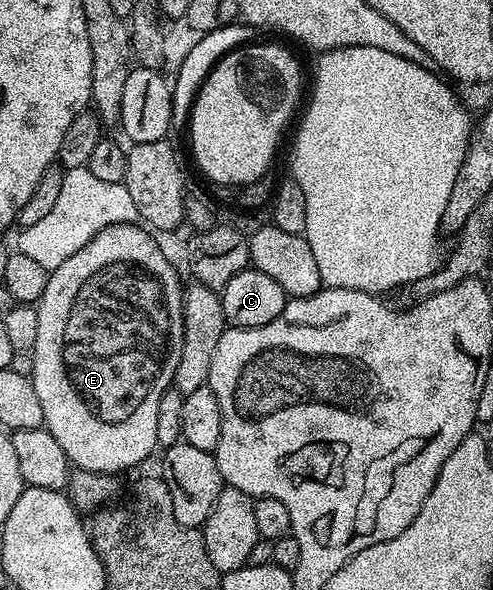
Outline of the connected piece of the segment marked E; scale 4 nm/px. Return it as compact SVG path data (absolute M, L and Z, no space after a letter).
M113 223L105 227L77 255L69 255L61 267L50 270L45 287L45 295L37 302L37 343L34 347L35 362L33 375L30 377L33 387L37 391L37 399L41 399L43 424L61 443L61 451L65 451L67 460L75 469L84 469L94 473L110 473L123 475L126 469L139 465L151 452L156 452L157 446L157 407L161 403L161 395L172 388L177 362L181 360L181 343L183 342L183 291L184 282L179 282L179 273L175 265L163 254L163 249L150 237L142 224L123 225L127 223Z

